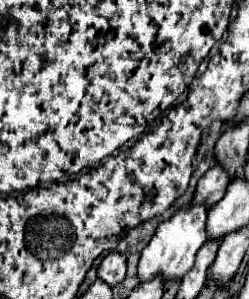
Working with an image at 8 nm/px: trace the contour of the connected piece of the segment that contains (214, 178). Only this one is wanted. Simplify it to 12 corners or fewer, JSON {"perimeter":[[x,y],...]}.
{"perimeter":[[212,165],[198,181],[194,203],[212,207],[224,197],[228,171]]}

